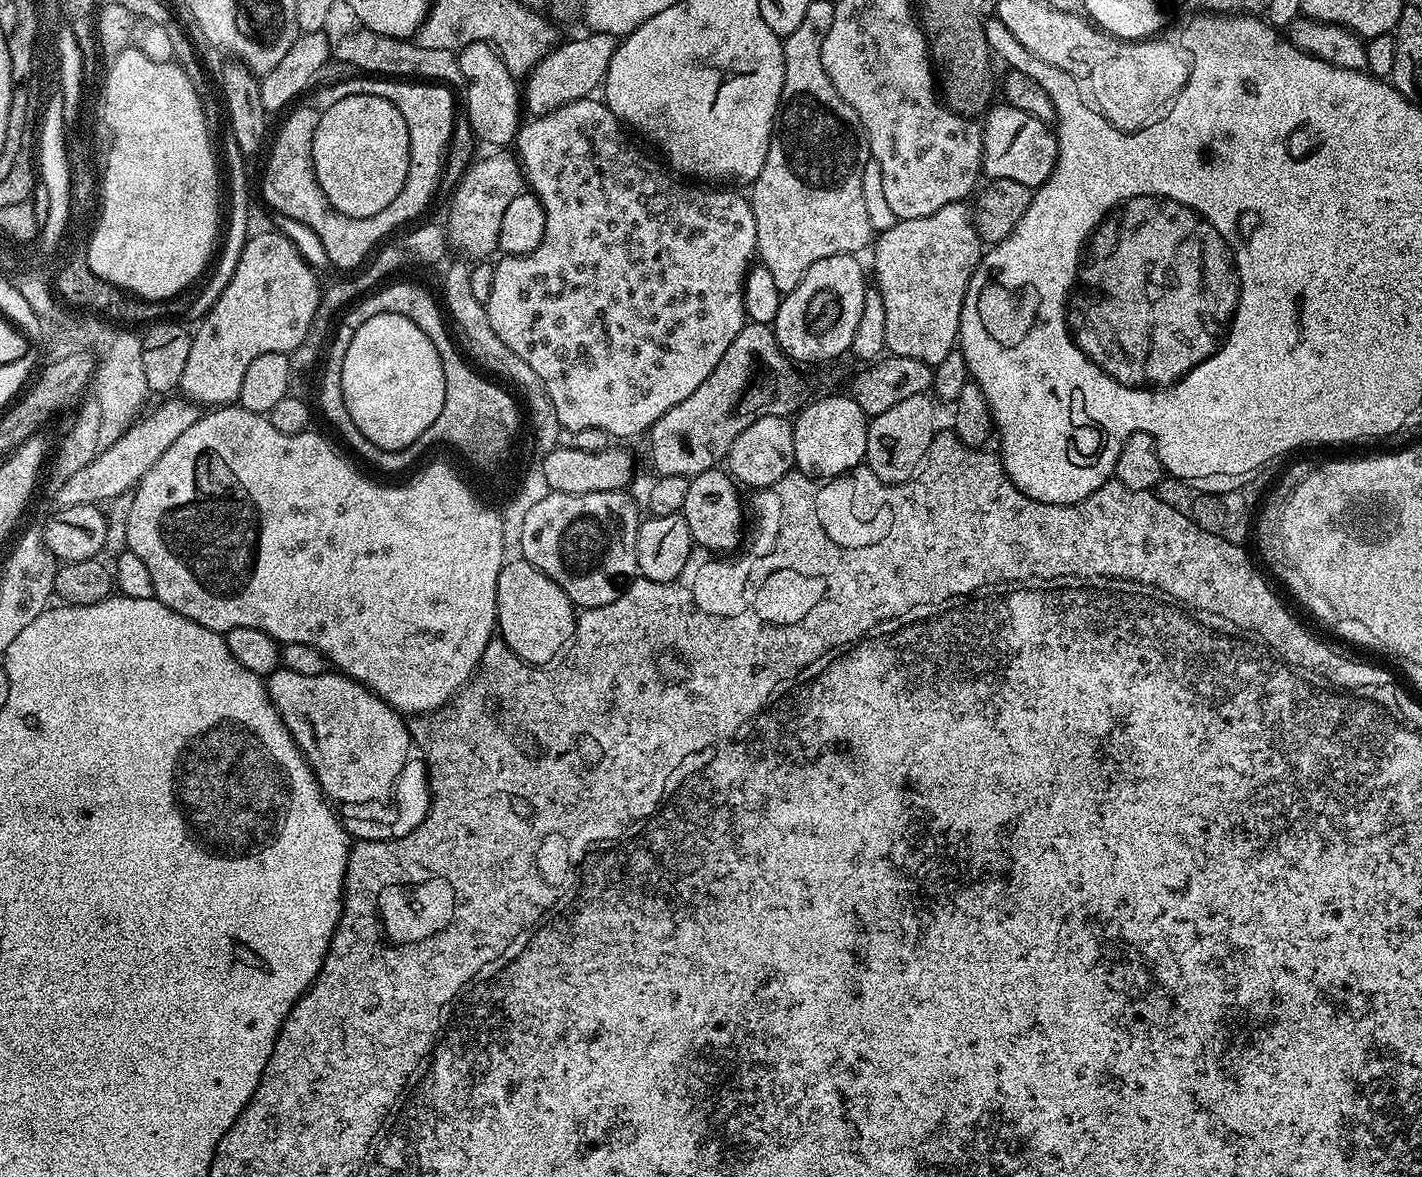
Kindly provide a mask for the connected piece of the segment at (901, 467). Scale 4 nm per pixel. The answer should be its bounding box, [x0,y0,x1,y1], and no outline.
[864,394,938,484]

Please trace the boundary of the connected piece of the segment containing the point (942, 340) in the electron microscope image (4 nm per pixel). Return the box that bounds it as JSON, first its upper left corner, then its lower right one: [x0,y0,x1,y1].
[872,202,982,366]

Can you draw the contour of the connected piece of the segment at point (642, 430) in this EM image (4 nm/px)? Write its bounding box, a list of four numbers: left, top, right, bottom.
[486,98,757,438]

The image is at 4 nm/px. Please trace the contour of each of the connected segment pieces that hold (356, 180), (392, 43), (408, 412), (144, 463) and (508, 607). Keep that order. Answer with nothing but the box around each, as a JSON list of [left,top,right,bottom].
[[313,94,411,218],[334,30,465,86],[342,312,446,451],[57,398,201,505],[496,558,578,666]]

